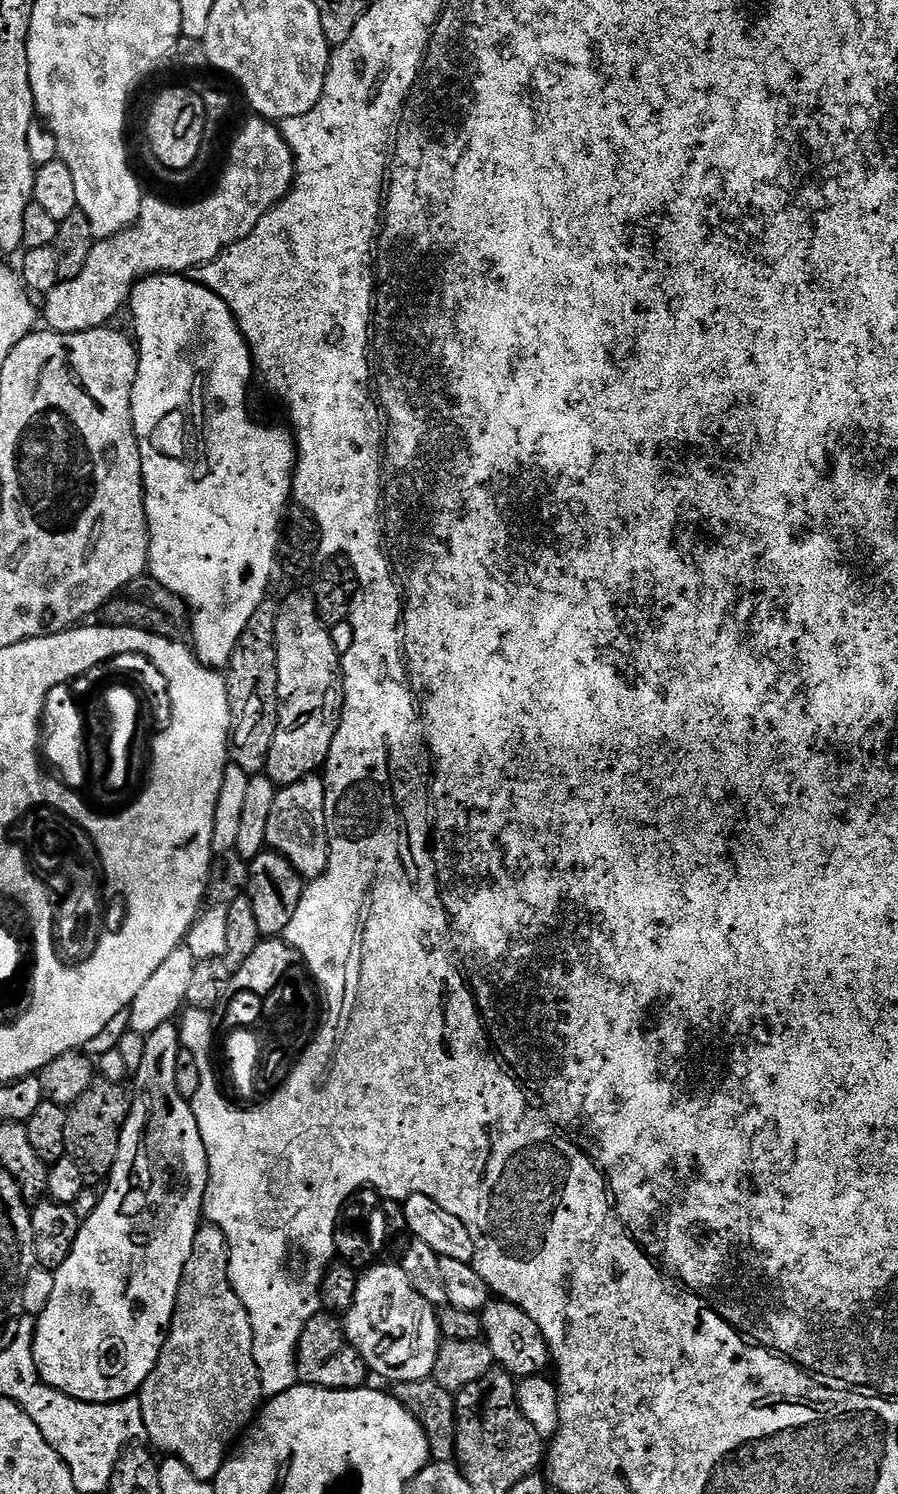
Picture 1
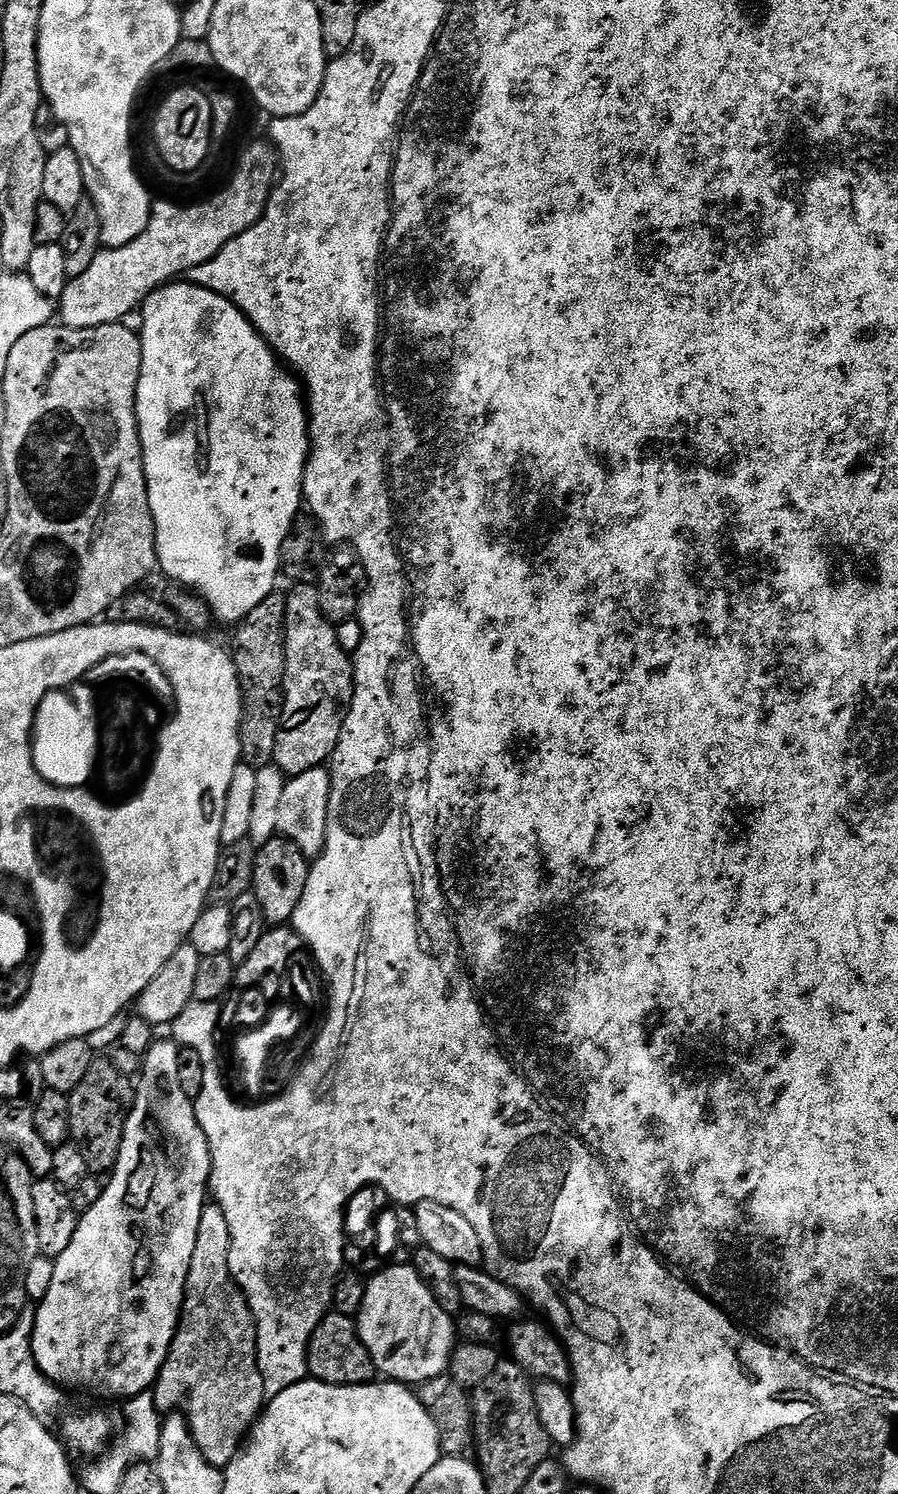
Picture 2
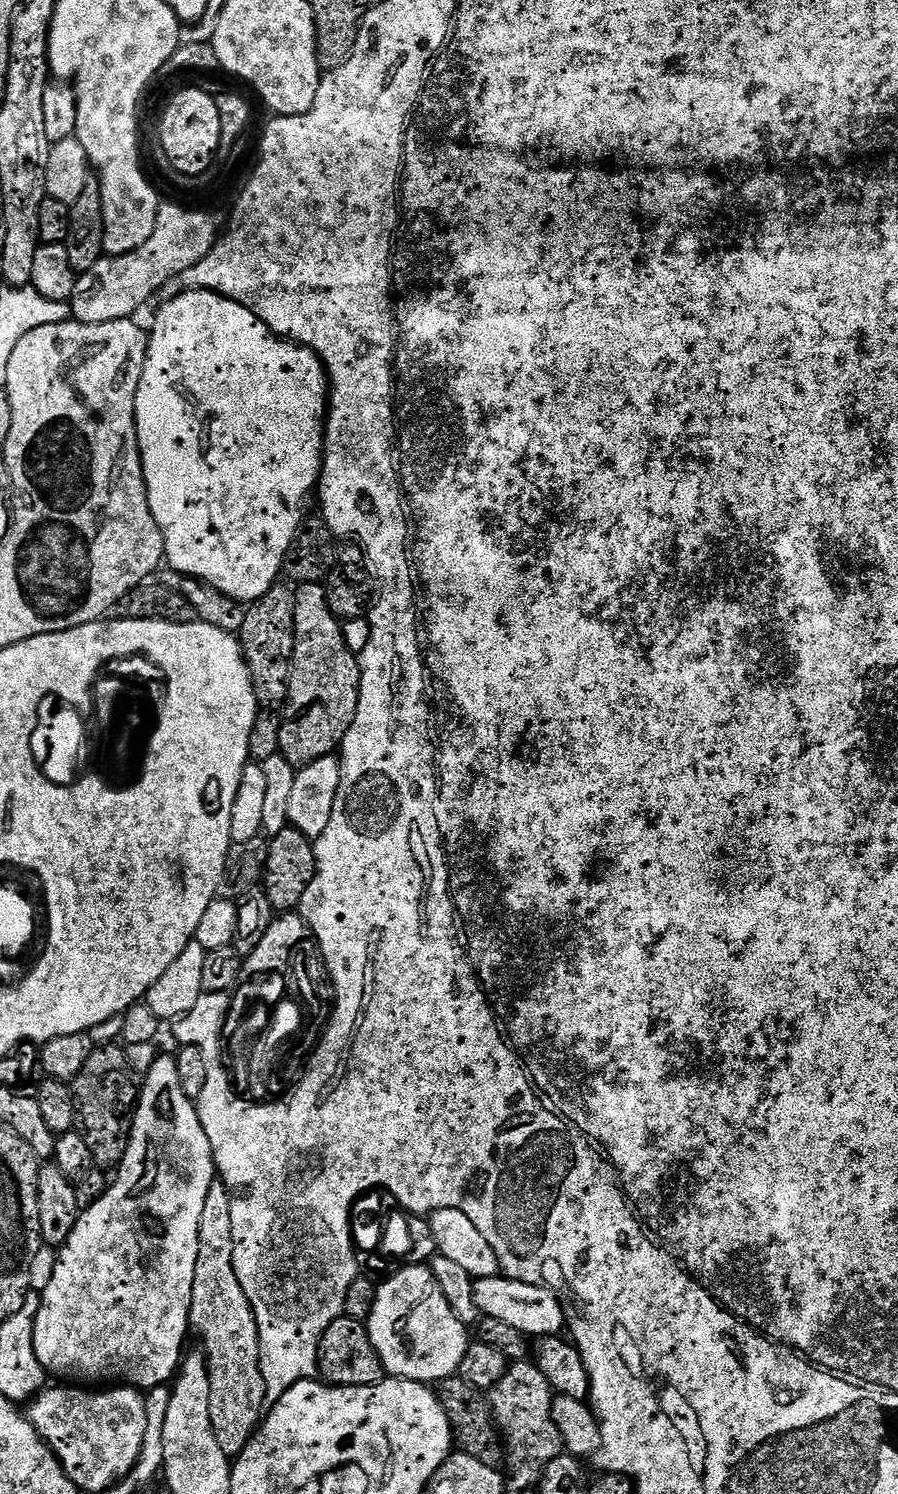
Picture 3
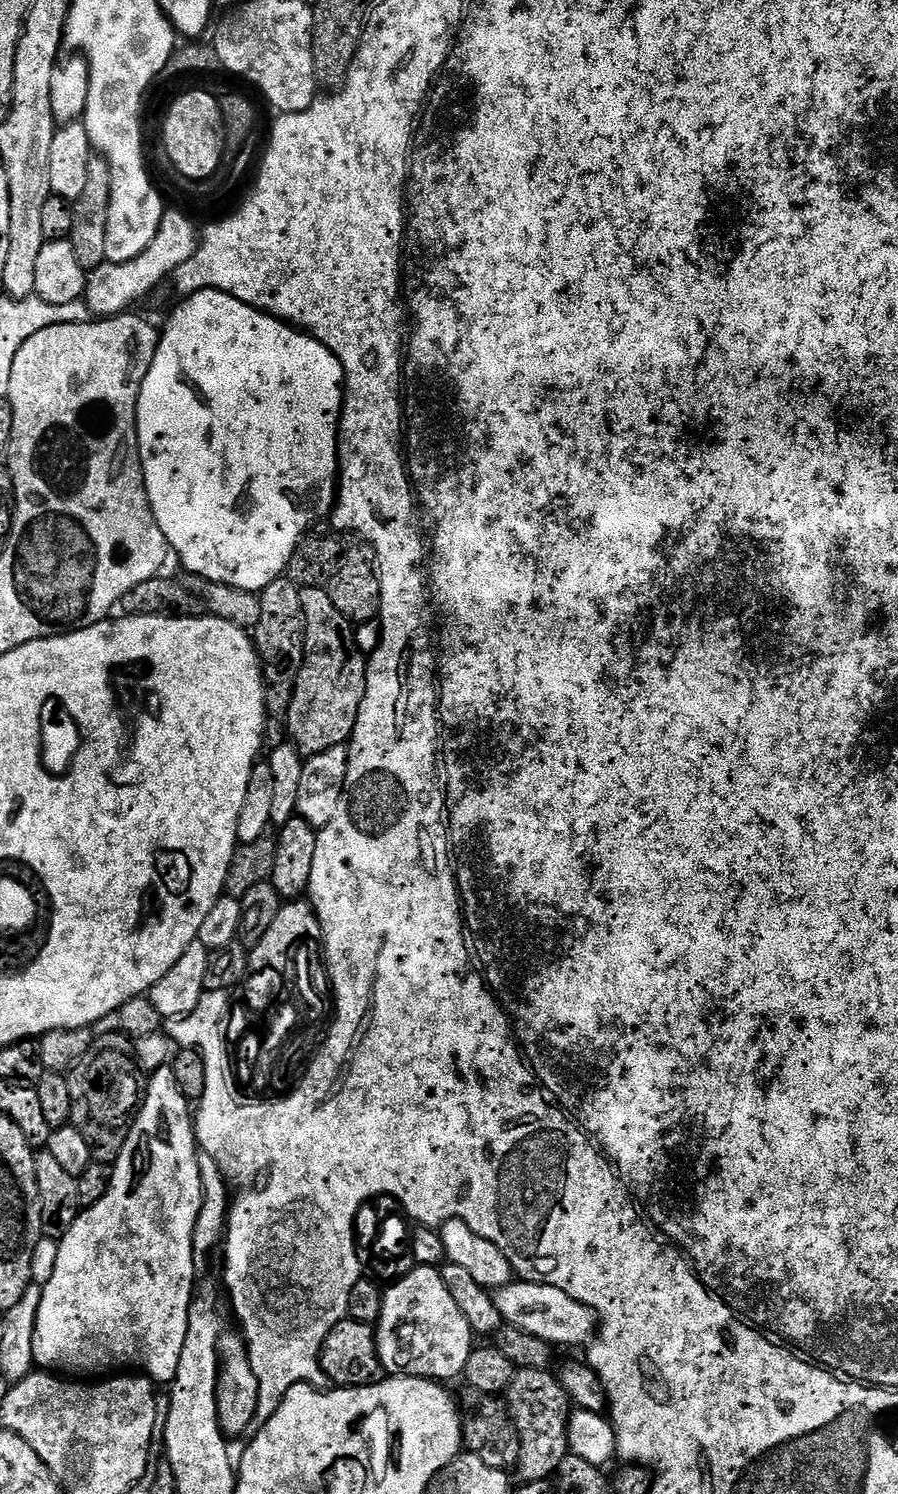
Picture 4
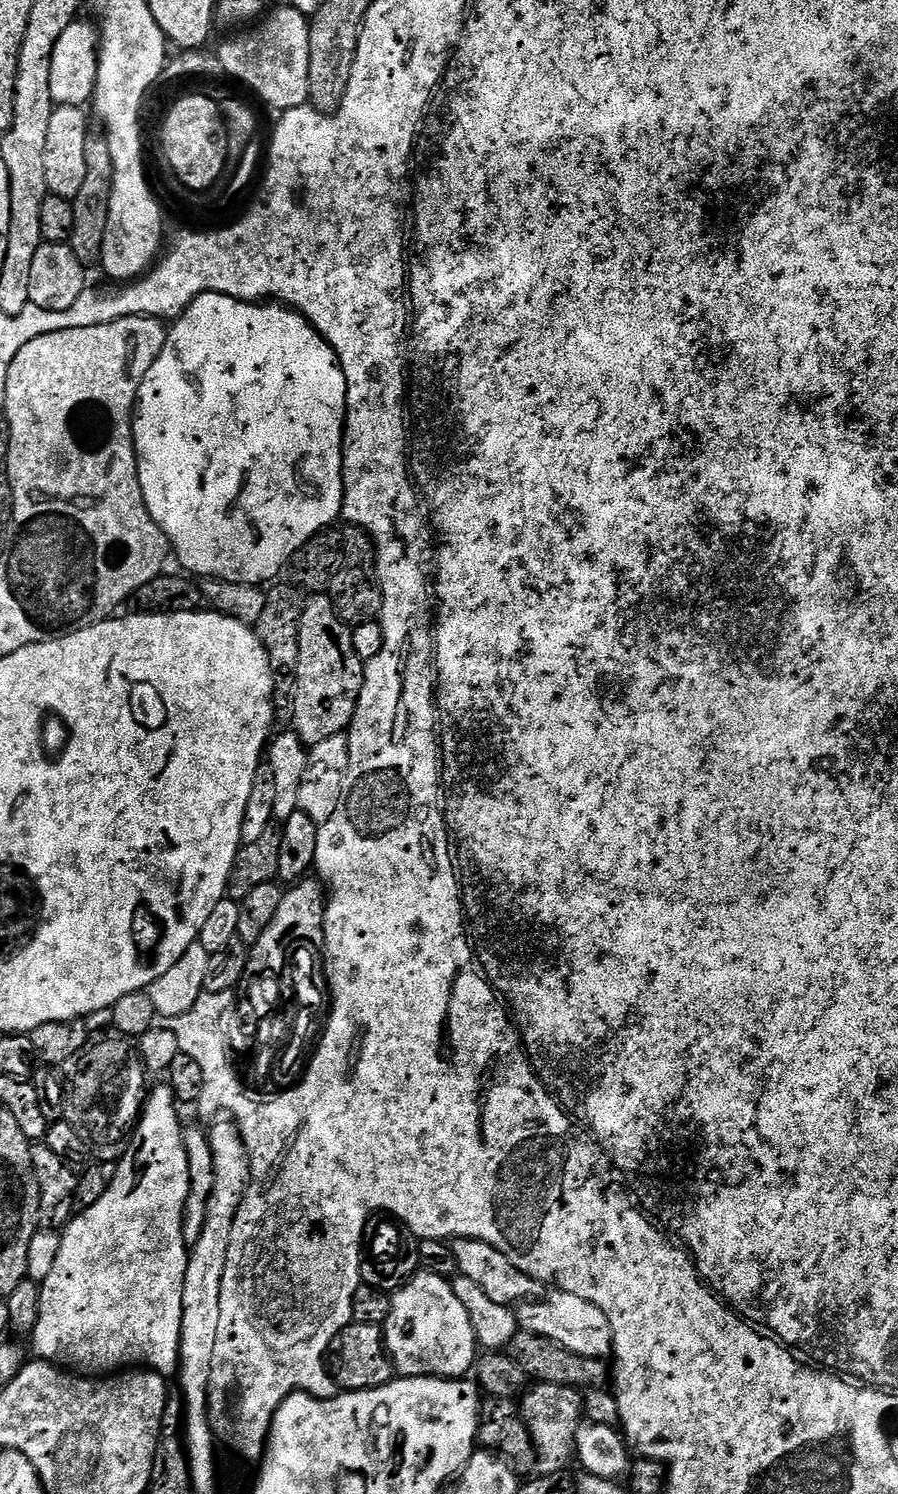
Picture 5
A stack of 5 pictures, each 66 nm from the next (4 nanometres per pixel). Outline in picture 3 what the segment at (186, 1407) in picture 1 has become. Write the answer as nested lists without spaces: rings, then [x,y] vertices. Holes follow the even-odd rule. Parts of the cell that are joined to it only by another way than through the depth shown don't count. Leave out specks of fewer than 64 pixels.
[[[219,1182],[213,1183],[212,1188],[208,1192],[208,1197],[206,1198],[206,1207],[204,1207],[202,1210],[202,1222],[198,1222],[198,1260],[197,1265],[194,1266],[194,1284],[192,1286],[192,1301],[190,1302],[190,1308],[188,1310],[188,1322],[191,1331],[193,1333],[196,1331],[197,1334],[200,1335],[201,1342],[204,1343],[204,1345],[202,1345],[202,1351],[208,1364],[208,1374],[210,1380],[210,1396],[208,1401],[210,1402],[212,1433],[216,1435],[218,1446],[220,1449],[222,1449],[222,1451],[224,1451],[225,1455],[227,1455],[229,1458],[235,1458],[239,1456],[240,1451],[248,1445],[248,1440],[251,1438],[253,1432],[256,1431],[262,1419],[262,1413],[266,1408],[266,1389],[264,1387],[264,1375],[260,1369],[260,1335],[258,1334],[258,1326],[256,1325],[256,1319],[252,1313],[252,1308],[248,1304],[246,1294],[242,1290],[242,1286],[234,1274],[234,1266],[232,1265],[232,1227],[230,1226],[231,1205],[232,1199],[229,1196],[229,1193],[226,1191],[224,1185]]]

